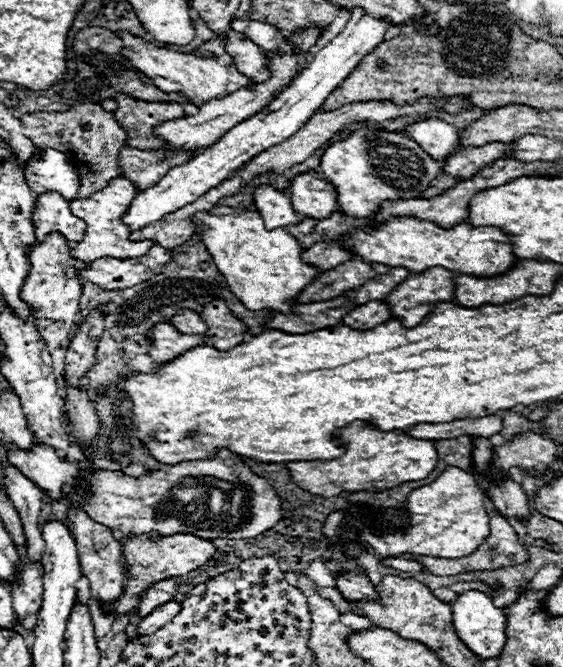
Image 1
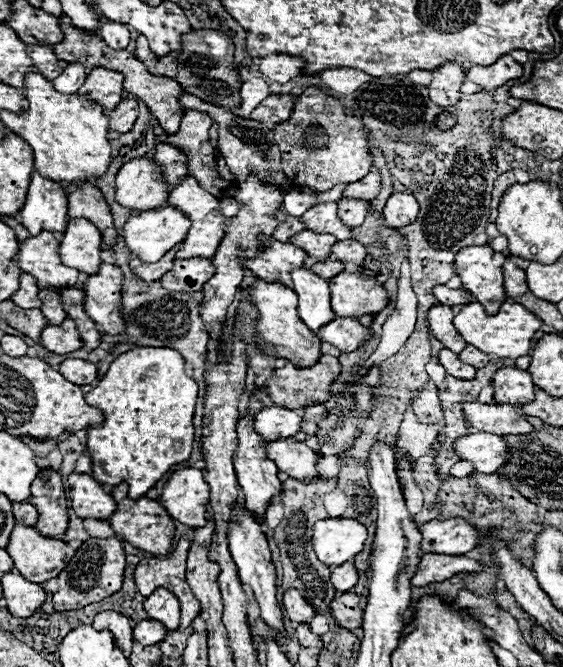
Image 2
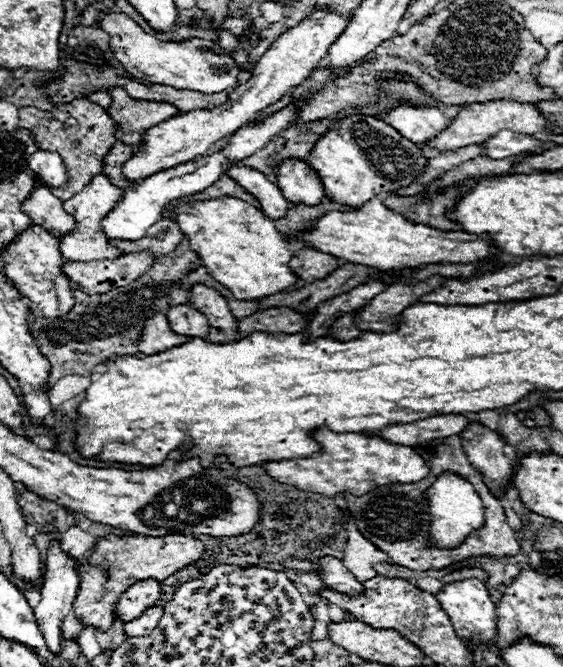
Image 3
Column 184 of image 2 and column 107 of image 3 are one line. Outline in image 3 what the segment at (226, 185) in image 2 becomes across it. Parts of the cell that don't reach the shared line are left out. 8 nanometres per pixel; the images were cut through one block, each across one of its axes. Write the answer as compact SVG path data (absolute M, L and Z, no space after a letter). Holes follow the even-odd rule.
M88 98L66 102L58 108L54 108L52 112L42 112L32 106L20 108L20 124L18 126L26 128L34 134L38 148L56 150L58 154L62 154L66 170L70 174L70 184L66 188L52 188L52 192L60 200L70 200L84 186L88 186L96 174L104 172L104 156L118 140L116 138L118 124L108 116L108 112L102 106L90 102Z

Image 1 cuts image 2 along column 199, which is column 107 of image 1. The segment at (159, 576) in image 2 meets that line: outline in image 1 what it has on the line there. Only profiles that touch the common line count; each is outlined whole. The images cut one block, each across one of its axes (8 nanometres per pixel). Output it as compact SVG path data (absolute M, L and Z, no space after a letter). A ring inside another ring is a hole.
M128 534L126 536L126 544L124 544L124 564L130 570L130 580L124 588L124 592L120 594L118 600L108 602L102 606L104 614L128 614L132 612L132 608L136 608L138 604L138 596L140 592L160 580L172 578L172 576L184 576L200 566L204 566L212 556L214 556L216 548L212 546L210 540L204 538L196 538L192 534L172 534L172 536L160 536L158 540L150 540L150 538L140 538L136 534Z

